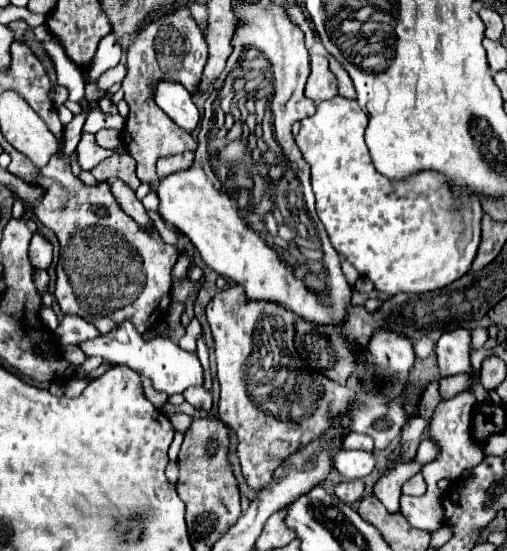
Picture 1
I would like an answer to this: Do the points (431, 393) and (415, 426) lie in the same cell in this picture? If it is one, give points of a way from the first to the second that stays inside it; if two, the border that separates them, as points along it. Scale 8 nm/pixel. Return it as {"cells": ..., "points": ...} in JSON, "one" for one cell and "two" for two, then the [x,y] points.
{"cells":"two","points":[[416,413],[423,420],[426,420],[426,422],[428,422],[428,426],[424,429],[424,432],[422,433],[422,440]]}

